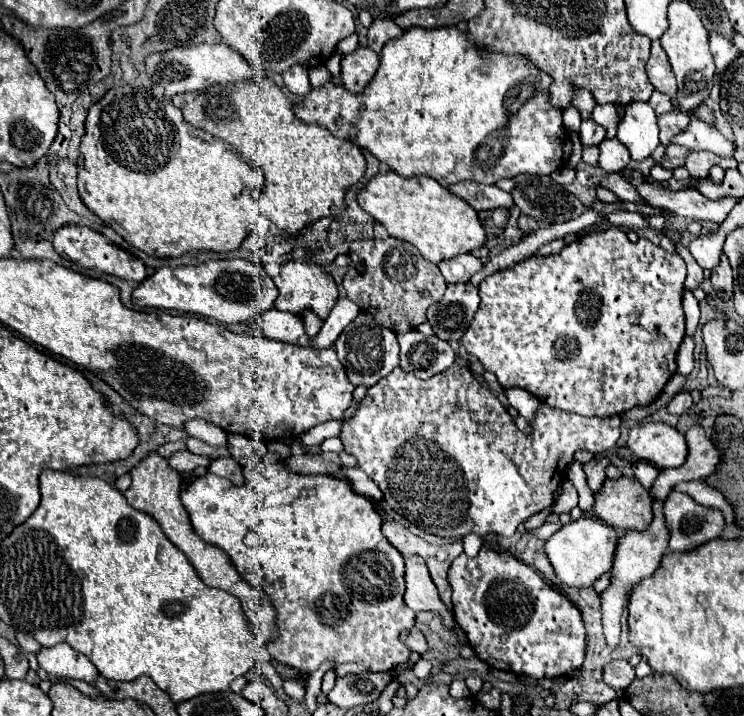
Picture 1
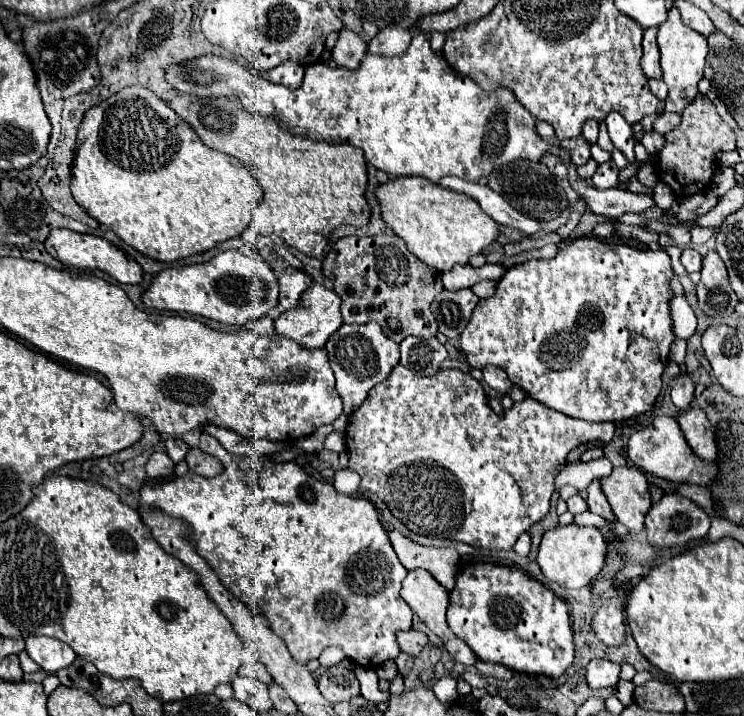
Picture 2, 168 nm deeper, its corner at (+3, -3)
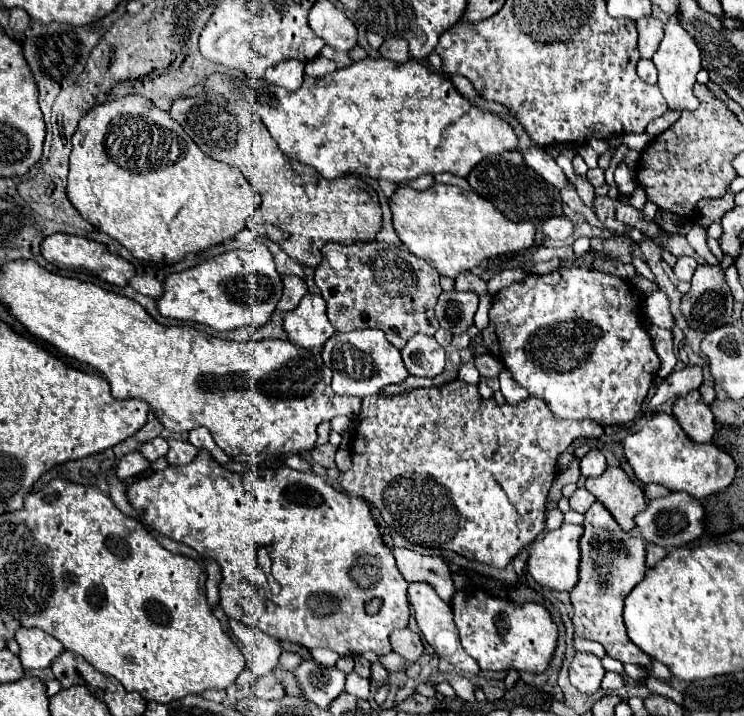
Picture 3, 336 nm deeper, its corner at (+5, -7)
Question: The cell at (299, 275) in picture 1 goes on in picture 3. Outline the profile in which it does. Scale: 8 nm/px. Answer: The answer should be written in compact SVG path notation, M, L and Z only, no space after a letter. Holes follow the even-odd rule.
M285 277L283 279L283 297L277 303L279 313L287 313L299 305L299 301L307 295L307 283L301 277Z

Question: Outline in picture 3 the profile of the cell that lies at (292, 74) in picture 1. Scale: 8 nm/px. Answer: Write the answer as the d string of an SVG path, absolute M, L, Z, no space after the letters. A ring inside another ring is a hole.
M287 59L265 71L265 81L285 87L287 91L297 91L303 81L303 63L297 59Z

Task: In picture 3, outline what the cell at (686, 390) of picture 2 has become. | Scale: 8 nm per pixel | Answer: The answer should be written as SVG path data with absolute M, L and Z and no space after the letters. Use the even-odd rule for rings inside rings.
M687 365L685 369L671 373L661 383L657 393L651 397L648 408L644 413L649 414L653 409L659 407L663 401L667 401L669 397L677 399L677 397L687 395L691 389L699 389L701 383L703 383L703 371L701 371L699 365Z

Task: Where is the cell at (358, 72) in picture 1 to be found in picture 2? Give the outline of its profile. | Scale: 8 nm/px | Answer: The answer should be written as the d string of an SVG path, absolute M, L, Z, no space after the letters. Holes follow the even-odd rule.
M341 29L337 45L331 51L331 61L355 71L361 65L365 53L367 53L367 43L357 33L349 29Z

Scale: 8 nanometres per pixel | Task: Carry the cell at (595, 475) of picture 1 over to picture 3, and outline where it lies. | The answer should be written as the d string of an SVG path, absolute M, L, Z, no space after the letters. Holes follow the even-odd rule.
M595 501L583 513L583 517L585 517L583 537L579 539L579 551L581 551L579 583L569 593L569 599L573 605L575 635L601 643L607 655L621 663L647 667L651 665L651 657L631 643L623 623L625 597L647 573L645 541L641 539L637 529L625 533L619 527L619 523L613 519L613 515L599 501Z

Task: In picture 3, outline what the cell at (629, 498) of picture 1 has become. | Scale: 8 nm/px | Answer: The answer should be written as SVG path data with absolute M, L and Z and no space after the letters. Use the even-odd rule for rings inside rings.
M609 467L599 477L585 481L585 489L605 505L605 509L619 521L623 531L635 527L635 515L645 509L645 495L621 467Z

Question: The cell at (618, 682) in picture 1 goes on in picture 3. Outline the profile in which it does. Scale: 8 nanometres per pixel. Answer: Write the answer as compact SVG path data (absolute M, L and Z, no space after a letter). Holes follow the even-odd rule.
M579 651L575 653L569 665L569 681L573 687L577 687L583 693L595 693L599 691L603 675L605 675L605 669L599 657L591 653L579 653Z

